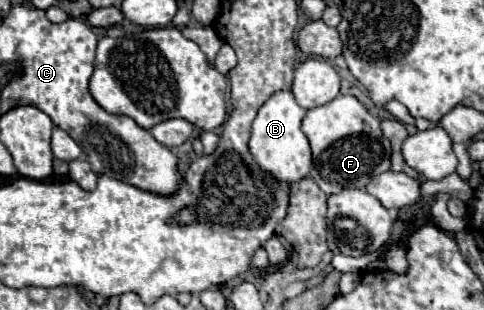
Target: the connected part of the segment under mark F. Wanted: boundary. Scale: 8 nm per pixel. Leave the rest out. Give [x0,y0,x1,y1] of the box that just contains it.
[302,96,390,194]

